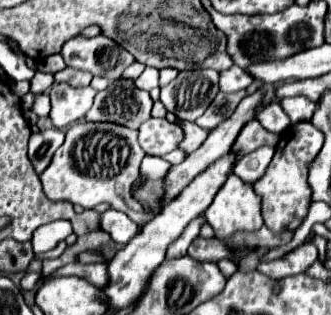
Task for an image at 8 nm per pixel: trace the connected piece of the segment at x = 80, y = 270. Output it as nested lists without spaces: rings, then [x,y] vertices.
[[[69,263],[61,269],[57,269],[51,277],[59,277],[59,275],[77,275],[81,279],[87,279],[89,283],[93,283],[95,287],[105,285],[105,263]]]

